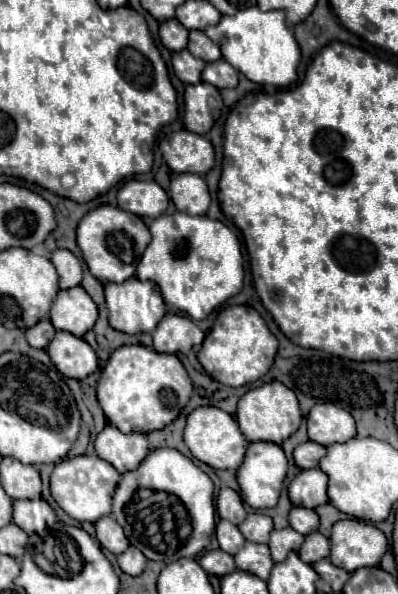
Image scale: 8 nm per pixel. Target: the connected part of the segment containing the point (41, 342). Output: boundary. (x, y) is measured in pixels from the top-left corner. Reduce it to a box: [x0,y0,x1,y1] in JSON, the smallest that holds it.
[26,317,56,349]

